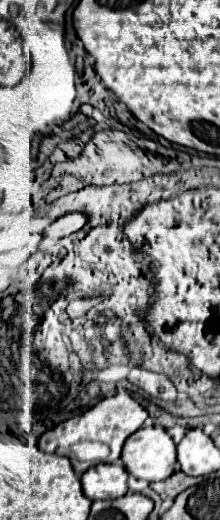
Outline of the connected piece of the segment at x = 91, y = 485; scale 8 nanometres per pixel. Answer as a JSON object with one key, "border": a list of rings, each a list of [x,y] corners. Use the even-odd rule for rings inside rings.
{"border":[[[121,459],[113,463],[99,463],[83,473],[83,493],[91,501],[123,497],[127,493],[127,477],[129,475]]]}

